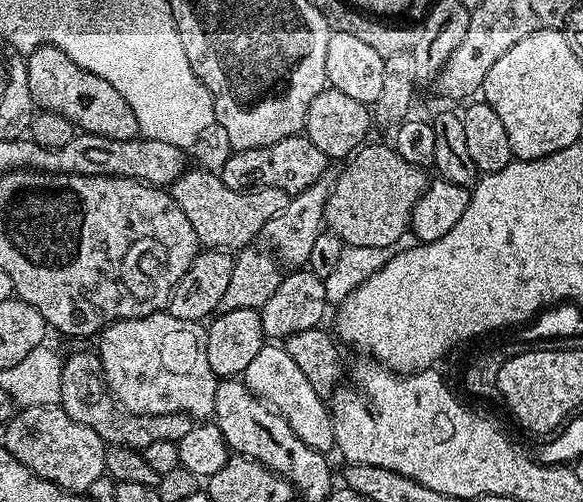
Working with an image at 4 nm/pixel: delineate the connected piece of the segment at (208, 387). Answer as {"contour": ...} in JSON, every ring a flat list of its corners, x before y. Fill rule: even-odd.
{"contour":[[163,310,144,318,118,320,102,329,96,343,106,386,125,411,136,416,183,412,195,418,213,413,219,377,208,366,206,328,199,321,176,318]]}

